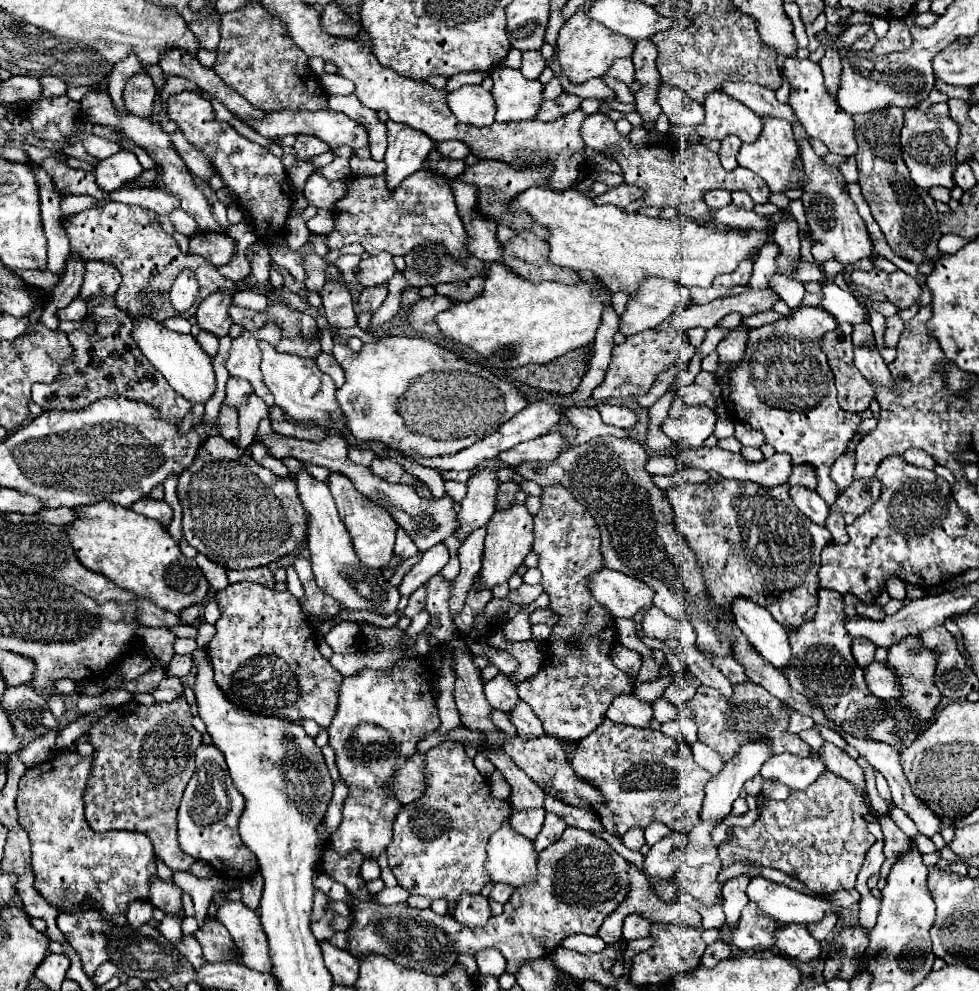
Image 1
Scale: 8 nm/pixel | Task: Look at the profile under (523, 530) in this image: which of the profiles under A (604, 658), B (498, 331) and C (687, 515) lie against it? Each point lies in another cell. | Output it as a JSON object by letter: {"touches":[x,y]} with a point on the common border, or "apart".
{"A":{"touches":[533,533]},"B":"apart","C":"apart"}

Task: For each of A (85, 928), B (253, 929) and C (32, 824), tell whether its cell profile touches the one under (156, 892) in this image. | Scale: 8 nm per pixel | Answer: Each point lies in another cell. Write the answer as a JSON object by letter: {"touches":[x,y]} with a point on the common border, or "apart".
{"A":"apart","B":"apart","C":{"touches":[149,886]}}

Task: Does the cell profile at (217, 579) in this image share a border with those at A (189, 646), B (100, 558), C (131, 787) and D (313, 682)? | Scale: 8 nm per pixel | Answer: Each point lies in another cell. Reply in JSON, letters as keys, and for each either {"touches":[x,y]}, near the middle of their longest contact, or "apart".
{"A":"apart","B":{"touches":[203,574]},"C":"apart","D":{"touches":[222,589]}}

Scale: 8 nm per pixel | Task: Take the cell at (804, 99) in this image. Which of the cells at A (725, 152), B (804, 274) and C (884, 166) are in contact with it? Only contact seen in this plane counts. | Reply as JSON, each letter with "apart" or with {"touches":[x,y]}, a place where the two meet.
{"A":"apart","B":"apart","C":{"touches":[854,136]}}

